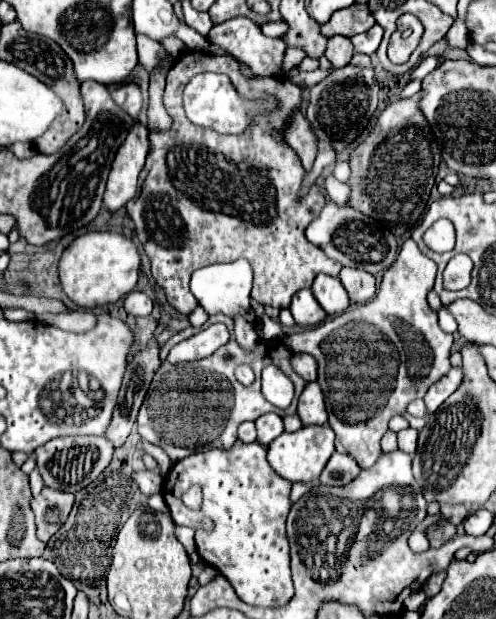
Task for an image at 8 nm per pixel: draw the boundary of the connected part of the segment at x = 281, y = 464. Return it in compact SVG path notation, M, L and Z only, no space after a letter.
M328 424L302 426L294 434L284 432L276 440L272 440L270 446L268 446L268 462L270 462L270 466L282 478L286 478L290 482L306 482L306 484L316 482L332 454L334 454L334 432L332 432L332 428Z

